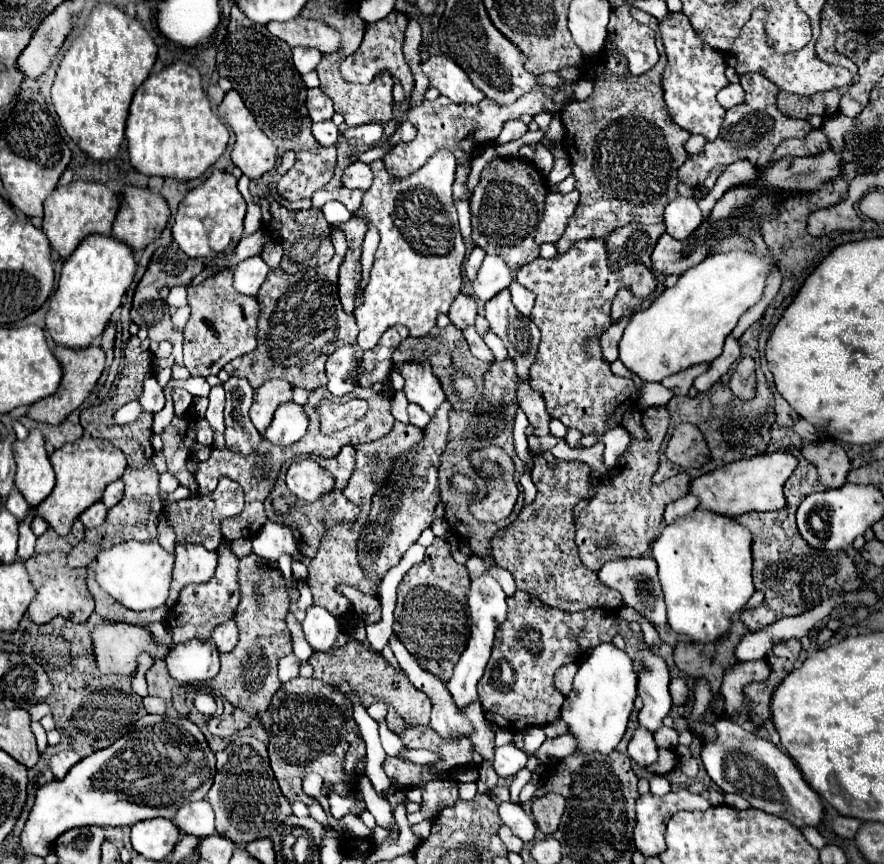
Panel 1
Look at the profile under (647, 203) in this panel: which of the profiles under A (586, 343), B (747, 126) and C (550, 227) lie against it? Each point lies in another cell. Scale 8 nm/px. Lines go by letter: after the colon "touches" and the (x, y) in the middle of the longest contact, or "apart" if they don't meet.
A: touches (579, 242)
B: touches (678, 167)
C: touches (571, 215)

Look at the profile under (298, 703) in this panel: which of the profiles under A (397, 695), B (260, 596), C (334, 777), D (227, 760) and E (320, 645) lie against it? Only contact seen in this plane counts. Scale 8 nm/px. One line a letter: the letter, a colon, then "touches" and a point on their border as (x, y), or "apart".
A: touches (325, 683)
B: touches (271, 700)
C: touches (328, 753)
D: touches (275, 776)
E: apart

